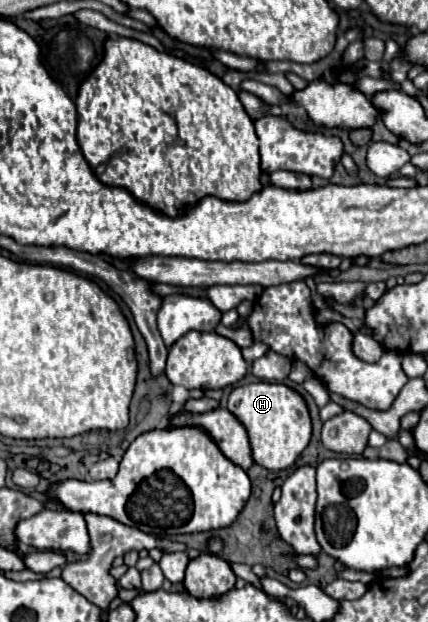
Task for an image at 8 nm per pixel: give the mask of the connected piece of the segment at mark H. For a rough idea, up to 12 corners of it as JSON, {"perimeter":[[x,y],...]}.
{"perimeter":[[241,385],[227,409],[253,461],[289,469],[311,439],[303,397],[287,385]]}

